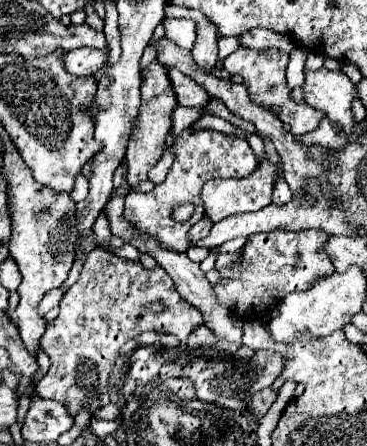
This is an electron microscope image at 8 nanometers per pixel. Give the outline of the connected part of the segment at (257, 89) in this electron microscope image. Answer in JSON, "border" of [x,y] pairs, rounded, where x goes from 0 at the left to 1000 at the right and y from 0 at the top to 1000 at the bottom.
{"border":[[[651,105],[640,119],[629,119],[613,137],[608,150],[613,159],[624,159],[629,168],[657,168],[662,173],[662,191],[678,200],[678,217],[695,235],[738,249],[744,258],[755,258],[755,267],[766,276],[782,276],[793,285],[793,298],[820,307],[831,298],[847,298],[869,285],[875,267],[886,262],[886,253],[853,244],[837,231],[804,231],[793,222],[793,200],[782,195],[777,182],[777,155],[787,141],[787,123],[760,114],[760,110],[722,110],[722,114],[700,114],[700,110],[668,110]]]}

